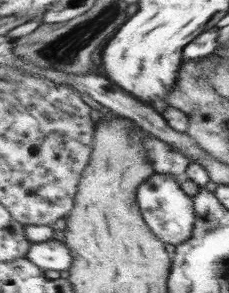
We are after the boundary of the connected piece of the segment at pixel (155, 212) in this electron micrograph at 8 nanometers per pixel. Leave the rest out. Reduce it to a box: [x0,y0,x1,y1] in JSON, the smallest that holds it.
[138,173,196,247]

